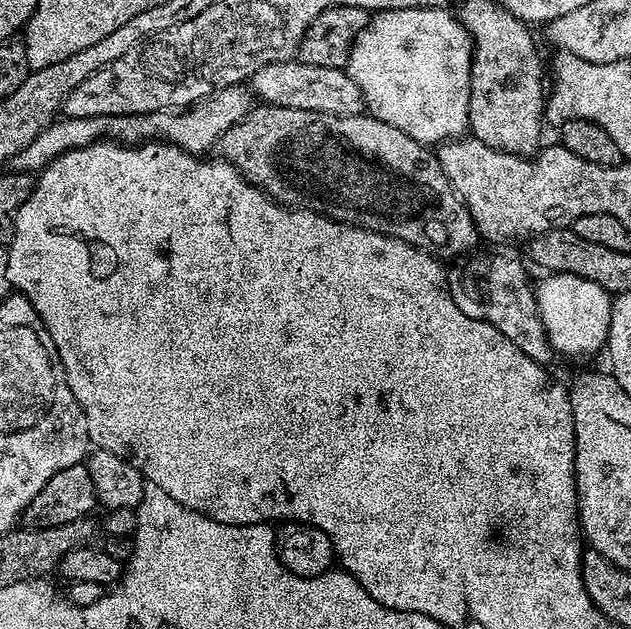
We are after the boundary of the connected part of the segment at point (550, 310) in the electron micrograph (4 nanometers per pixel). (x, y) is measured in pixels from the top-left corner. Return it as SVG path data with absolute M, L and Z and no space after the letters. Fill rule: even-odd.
M554 271L544 276L546 279L536 284L537 307L541 311L541 320L554 352L561 355L593 355L609 342L611 309L613 299L611 292L579 277L575 273Z

